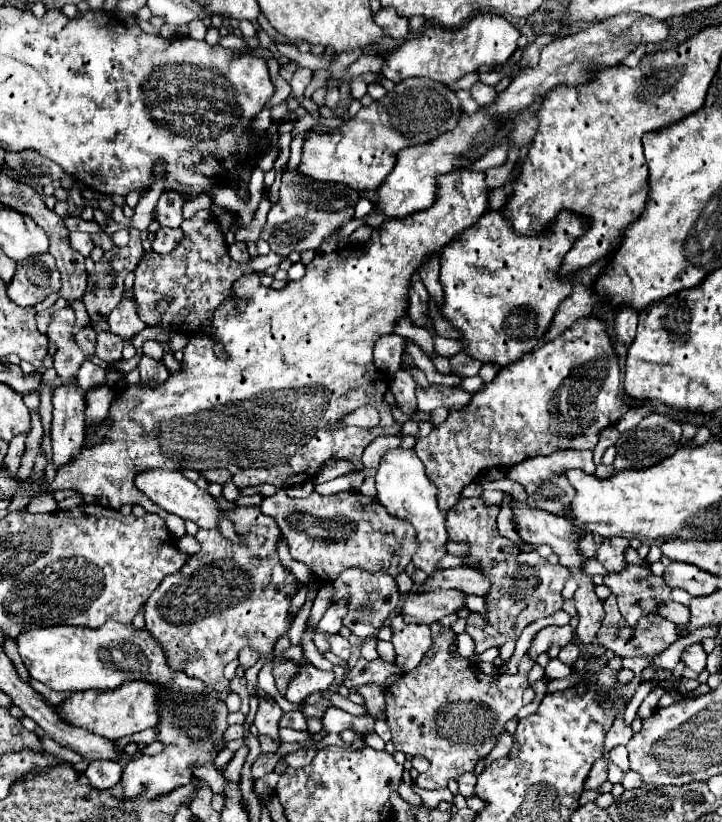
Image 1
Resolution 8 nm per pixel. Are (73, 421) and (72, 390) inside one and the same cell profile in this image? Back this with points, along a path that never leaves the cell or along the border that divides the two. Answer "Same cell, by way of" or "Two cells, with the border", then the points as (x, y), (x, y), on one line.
Same cell, by way of (72, 421)

